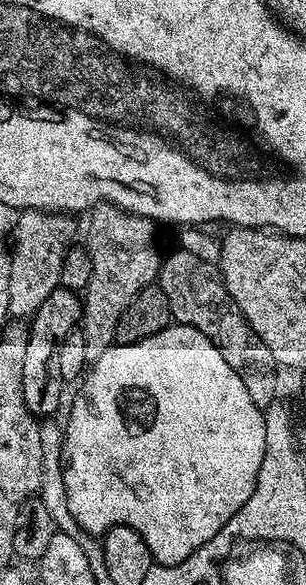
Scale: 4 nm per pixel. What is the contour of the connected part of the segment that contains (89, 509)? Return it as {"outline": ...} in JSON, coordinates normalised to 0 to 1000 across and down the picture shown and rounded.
{"outline":[[[559,556],[497,576],[471,576],[471,583],[363,590],[291,622],[255,665],[255,677],[229,696],[216,723],[209,716],[203,807],[209,843],[222,846],[222,877],[235,877],[235,884],[255,892],[258,909],[284,908],[294,915],[330,918],[373,901],[444,904],[444,911],[471,918],[471,932],[484,932],[507,964],[559,969],[627,952],[627,945],[693,925],[693,918],[706,918],[706,911],[719,911],[719,904],[732,904],[732,897],[758,891],[758,884],[801,863],[810,850],[824,850],[850,809],[850,788],[863,788],[869,711],[859,697],[824,685],[810,665],[797,665],[797,651],[771,644],[771,631],[758,631],[758,624],[732,617],[719,597],[706,597],[706,590],[693,590],[693,583],[667,576],[667,569],[624,559]]]}

